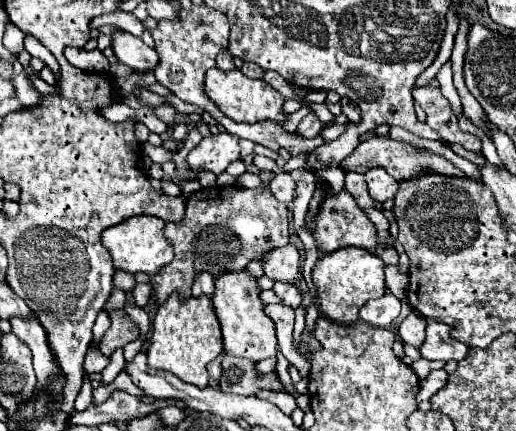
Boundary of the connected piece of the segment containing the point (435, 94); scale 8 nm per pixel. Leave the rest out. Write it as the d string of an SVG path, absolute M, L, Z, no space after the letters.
M432 78L426 86L414 86L412 96L426 112L428 126L434 128L440 136L444 136L444 140L448 140L450 144L460 144L470 152L480 152L480 146L482 146L480 138L460 130L458 116L452 110L450 102L442 96L440 84L436 78Z

